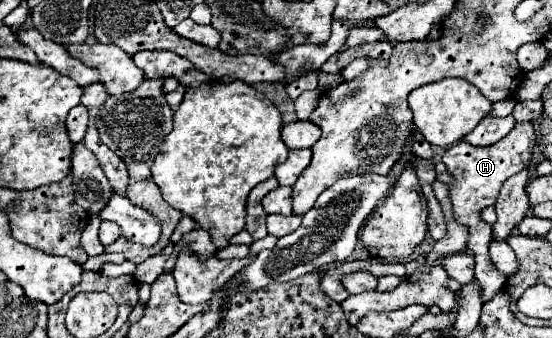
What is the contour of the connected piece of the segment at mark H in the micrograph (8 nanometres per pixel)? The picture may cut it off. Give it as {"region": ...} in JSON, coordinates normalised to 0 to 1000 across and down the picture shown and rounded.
{"region":[[[953,358],[953,364],[935,364],[931,382],[895,429],[859,435],[859,429],[833,417],[833,423],[819,429],[801,464],[804,488],[812,494],[812,512],[822,524],[822,541],[812,541],[822,648],[833,666],[848,672],[848,719],[844,725],[848,725],[848,743],[862,766],[862,825],[873,843],[877,891],[884,891],[884,879],[891,879],[902,855],[909,855],[909,843],[917,837],[917,820],[906,820],[899,808],[899,790],[891,790],[891,772],[884,772],[888,766],[884,725],[891,707],[891,678],[888,678],[888,666],[880,666],[873,654],[870,624],[877,612],[899,601],[902,565],[920,524],[928,524],[931,512],[942,512],[946,500],[953,500],[960,488],[967,429],[971,429],[971,388],[967,388],[964,364]]]}

